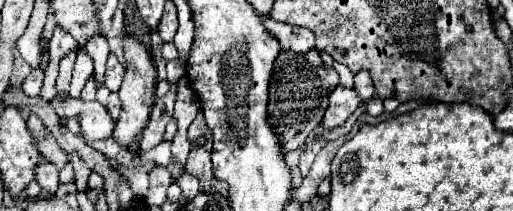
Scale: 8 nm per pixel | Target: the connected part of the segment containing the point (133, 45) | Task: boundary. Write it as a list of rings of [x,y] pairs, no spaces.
[[[125,33],[123,37],[123,51],[125,51],[125,59],[127,59],[127,73],[123,79],[123,85],[119,89],[119,97],[121,97],[121,115],[117,119],[113,137],[119,145],[129,145],[147,125],[149,121],[149,113],[155,101],[155,83],[157,83],[157,69],[153,65],[151,53],[147,51],[147,47],[139,41],[135,41],[129,33]]]

